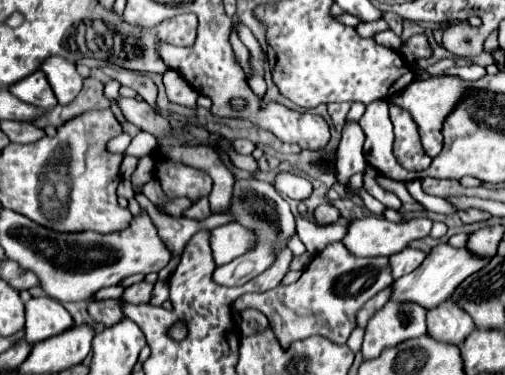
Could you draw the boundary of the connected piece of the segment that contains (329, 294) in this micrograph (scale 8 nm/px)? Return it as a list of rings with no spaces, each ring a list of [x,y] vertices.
[[[333,242],[313,256],[297,282],[289,286],[277,286],[275,290],[267,290],[261,294],[243,294],[233,302],[233,310],[241,312],[247,308],[255,308],[263,312],[283,348],[289,348],[293,342],[315,334],[335,340],[337,344],[345,344],[349,334],[357,326],[357,310],[369,298],[391,284],[393,276],[389,258],[357,258],[351,256],[341,242]]]

